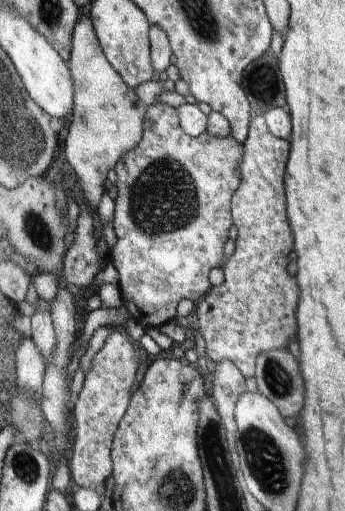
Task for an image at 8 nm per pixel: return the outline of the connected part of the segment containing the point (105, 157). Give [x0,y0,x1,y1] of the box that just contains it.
[64,17,147,210]

